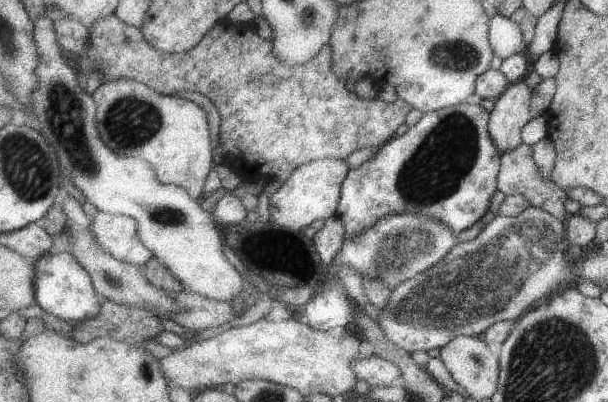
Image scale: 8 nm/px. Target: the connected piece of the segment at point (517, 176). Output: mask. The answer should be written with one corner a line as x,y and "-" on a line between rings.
525,142
518,148
502,154
502,169
498,177
498,189
506,196
524,195
531,202
531,206
547,210
561,221
567,219
567,211
565,211
565,201
569,198
567,191
554,181
548,183
543,179
541,169
537,167
537,163
533,159
533,147

